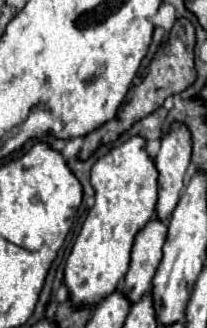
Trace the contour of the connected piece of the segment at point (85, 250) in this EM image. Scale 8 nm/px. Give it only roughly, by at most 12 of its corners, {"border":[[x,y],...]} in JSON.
{"border":[[140,136],[92,166],[96,202],[64,266],[78,308],[110,296],[154,218]]}

